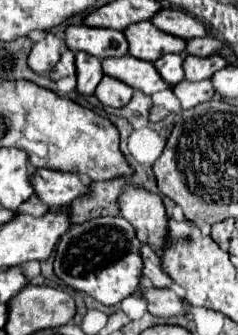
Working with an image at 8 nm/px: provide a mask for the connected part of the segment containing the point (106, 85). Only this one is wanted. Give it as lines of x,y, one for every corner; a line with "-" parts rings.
103,76
103,80
99,82
99,86
95,90
95,96
99,98
99,102
103,106
121,108
121,106
125,106
131,100
133,90
129,86
123,86
123,82
119,82
117,78

